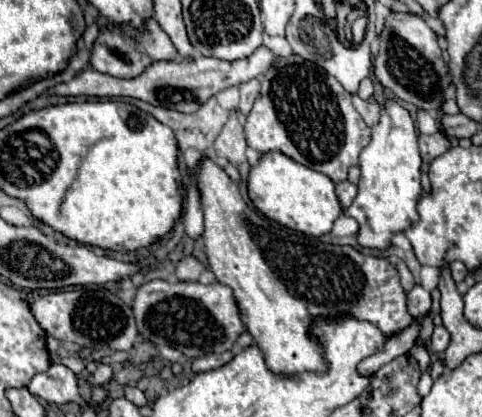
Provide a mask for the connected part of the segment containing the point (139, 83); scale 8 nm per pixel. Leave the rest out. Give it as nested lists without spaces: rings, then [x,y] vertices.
[[[260,46],[252,56],[236,60],[236,62],[224,62],[218,58],[192,58],[190,62],[186,60],[172,60],[172,62],[154,62],[152,66],[146,68],[144,74],[130,78],[130,80],[120,80],[102,72],[96,72],[92,68],[80,72],[76,78],[72,78],[70,82],[62,82],[56,84],[54,88],[48,90],[48,94],[58,94],[58,96],[108,96],[108,98],[118,98],[118,96],[130,96],[130,98],[140,98],[152,106],[164,106],[170,110],[178,110],[178,112],[196,112],[208,98],[212,98],[216,92],[228,88],[228,86],[236,86],[240,82],[248,82],[252,78],[258,78],[260,74],[264,74],[270,64],[278,60],[278,56],[268,50],[266,46]]]

